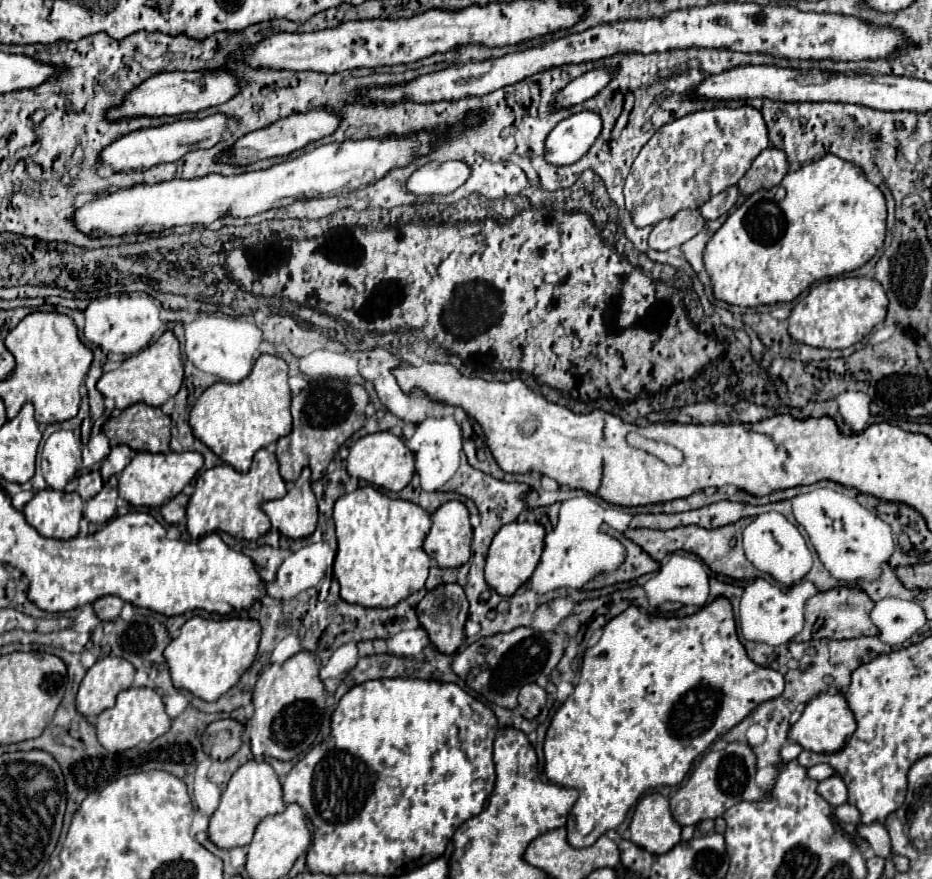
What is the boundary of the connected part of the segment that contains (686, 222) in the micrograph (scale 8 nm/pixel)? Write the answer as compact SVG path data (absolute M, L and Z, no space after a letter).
M681 209L671 219L659 221L651 235L649 235L649 247L657 251L667 251L671 247L683 245L691 237L695 237L705 225L705 219L697 209Z

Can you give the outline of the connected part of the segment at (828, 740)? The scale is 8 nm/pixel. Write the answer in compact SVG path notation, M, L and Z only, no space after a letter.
M819 693L815 699L811 699L801 715L801 719L791 725L789 739L799 743L803 749L815 751L815 753L835 753L839 751L845 741L853 735L857 727L857 721L853 717L853 711L849 709L849 703L845 701L843 693Z

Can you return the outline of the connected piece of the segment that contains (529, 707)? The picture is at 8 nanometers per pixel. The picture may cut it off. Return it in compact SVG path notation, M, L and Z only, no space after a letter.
M529 683L519 691L519 709L525 719L537 717L537 713L545 707L545 689L541 689L537 683Z

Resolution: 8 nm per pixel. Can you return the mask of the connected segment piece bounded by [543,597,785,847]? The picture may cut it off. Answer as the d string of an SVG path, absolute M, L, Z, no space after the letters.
M715 597L713 603L701 607L697 613L687 615L687 617L661 617L661 615L651 615L641 611L637 605L629 605L629 609L625 609L625 613L613 617L613 621L609 621L603 627L601 639L597 641L597 645L589 647L585 651L583 657L583 667L579 673L579 683L575 685L575 691L567 697L567 701L559 707L559 711L555 713L547 737L545 737L545 773L549 777L551 783L565 783L573 789L579 791L579 799L575 801L569 819L567 819L567 839L573 847L589 847L593 845L603 833L607 833L609 829L617 829L625 817L627 811L637 803L637 799L655 787L663 787L663 785L679 785L689 769L693 767L695 759L699 755L703 755L717 737L725 735L729 729L733 729L735 725L739 725L749 713L753 713L753 709L757 709L757 705L761 705L761 701L771 701L773 697L781 697L783 693L783 675L771 667L761 667L755 661L751 661L745 653L743 643L737 637L737 625L735 625L735 617L733 617L733 607L731 601L727 597Z

